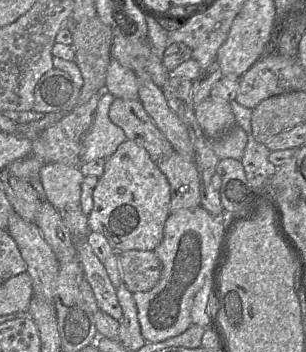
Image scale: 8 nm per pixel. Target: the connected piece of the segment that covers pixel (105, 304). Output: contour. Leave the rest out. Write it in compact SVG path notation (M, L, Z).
M87 240L76 242L76 249L99 308L112 318L120 321L123 311L118 302L117 288L112 284L104 264L93 252Z

